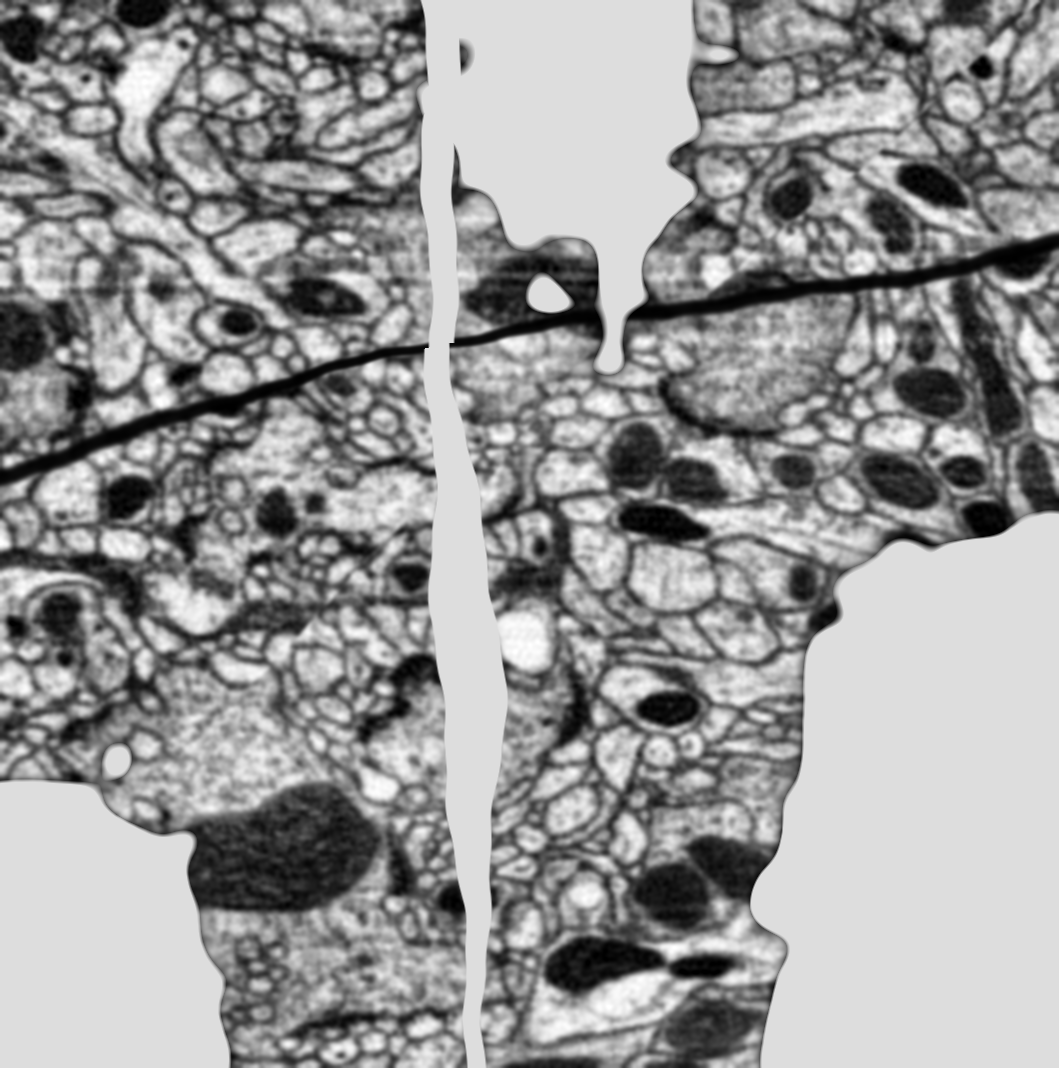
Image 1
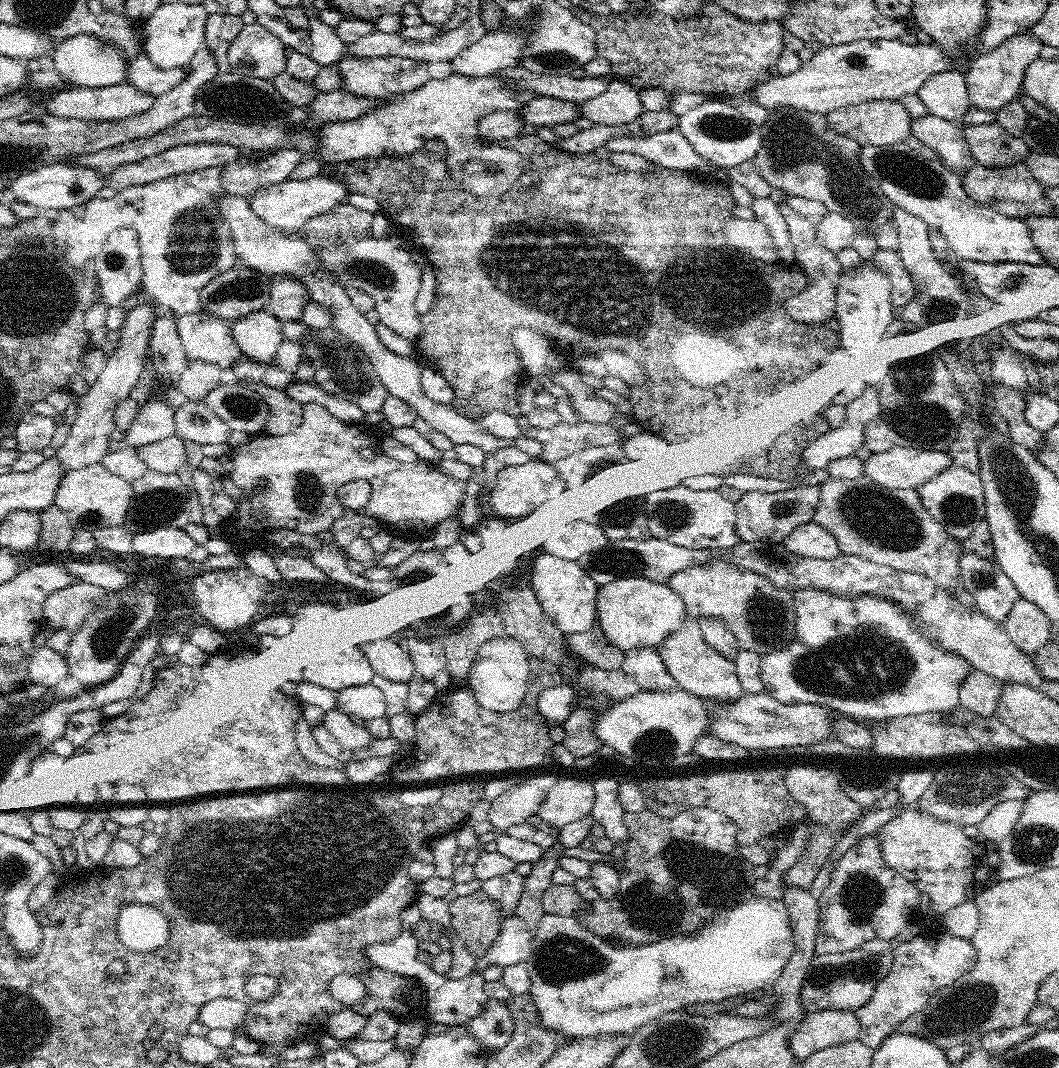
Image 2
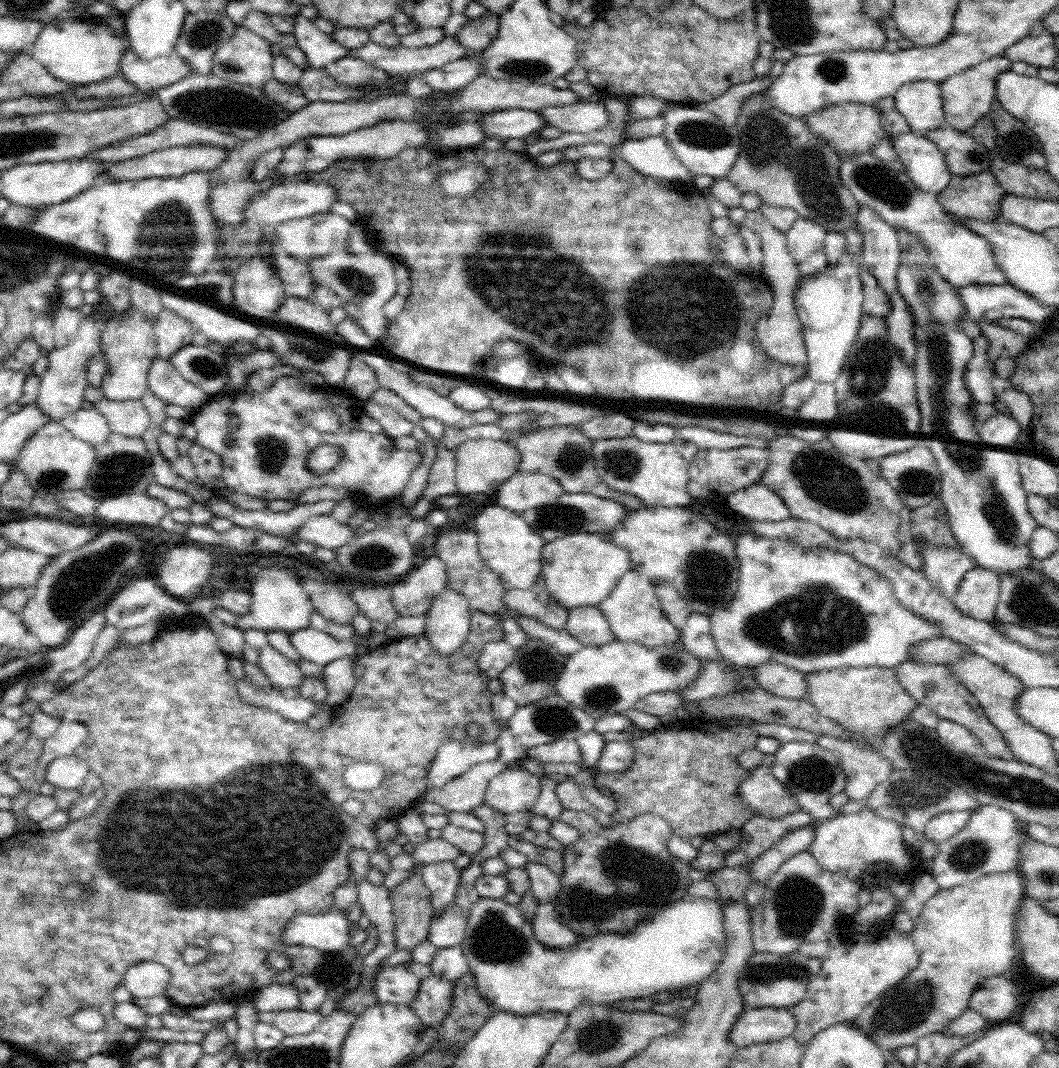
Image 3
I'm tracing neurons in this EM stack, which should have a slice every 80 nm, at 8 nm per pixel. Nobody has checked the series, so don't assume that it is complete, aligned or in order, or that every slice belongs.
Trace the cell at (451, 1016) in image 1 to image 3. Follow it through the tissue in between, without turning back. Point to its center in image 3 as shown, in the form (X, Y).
(433, 1003)

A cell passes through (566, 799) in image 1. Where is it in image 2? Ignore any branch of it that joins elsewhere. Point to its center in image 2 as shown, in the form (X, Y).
(569, 800)

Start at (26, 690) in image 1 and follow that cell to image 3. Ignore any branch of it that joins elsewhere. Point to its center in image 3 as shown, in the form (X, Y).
(8, 628)

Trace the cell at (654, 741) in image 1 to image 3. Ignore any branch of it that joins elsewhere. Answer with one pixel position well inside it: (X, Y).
(565, 751)

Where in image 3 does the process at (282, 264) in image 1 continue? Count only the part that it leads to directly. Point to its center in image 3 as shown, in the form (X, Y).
(365, 282)

